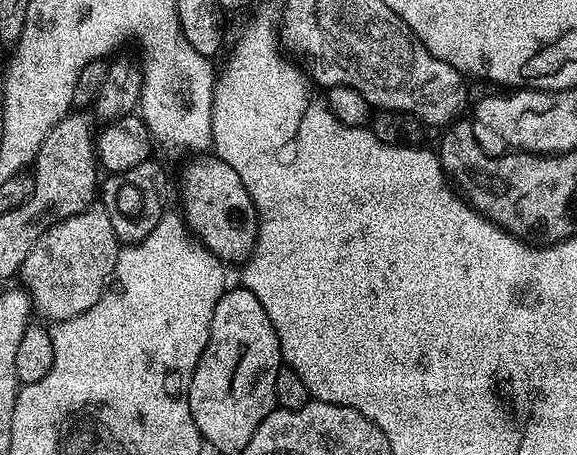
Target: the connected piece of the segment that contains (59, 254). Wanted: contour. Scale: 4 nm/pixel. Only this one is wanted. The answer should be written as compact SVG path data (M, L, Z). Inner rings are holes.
M93 207L78 215L70 215L56 225L50 226L44 234L30 247L30 255L26 255L20 264L19 280L22 288L32 301L32 308L41 313L48 323L74 319L82 315L94 303L98 303L109 288L110 282L116 276L116 264L122 243L114 235L114 226L110 224L110 215L102 207Z

